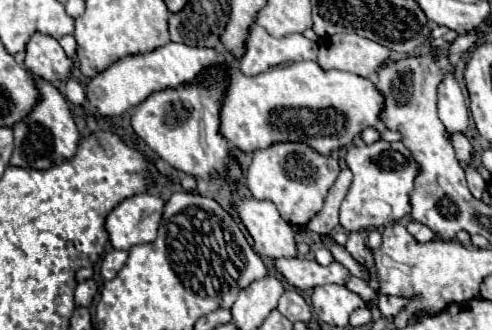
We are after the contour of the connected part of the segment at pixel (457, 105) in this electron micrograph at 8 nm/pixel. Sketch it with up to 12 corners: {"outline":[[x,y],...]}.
{"outline":[[452,73],[438,85],[438,115],[448,133],[466,133],[468,107]]}

